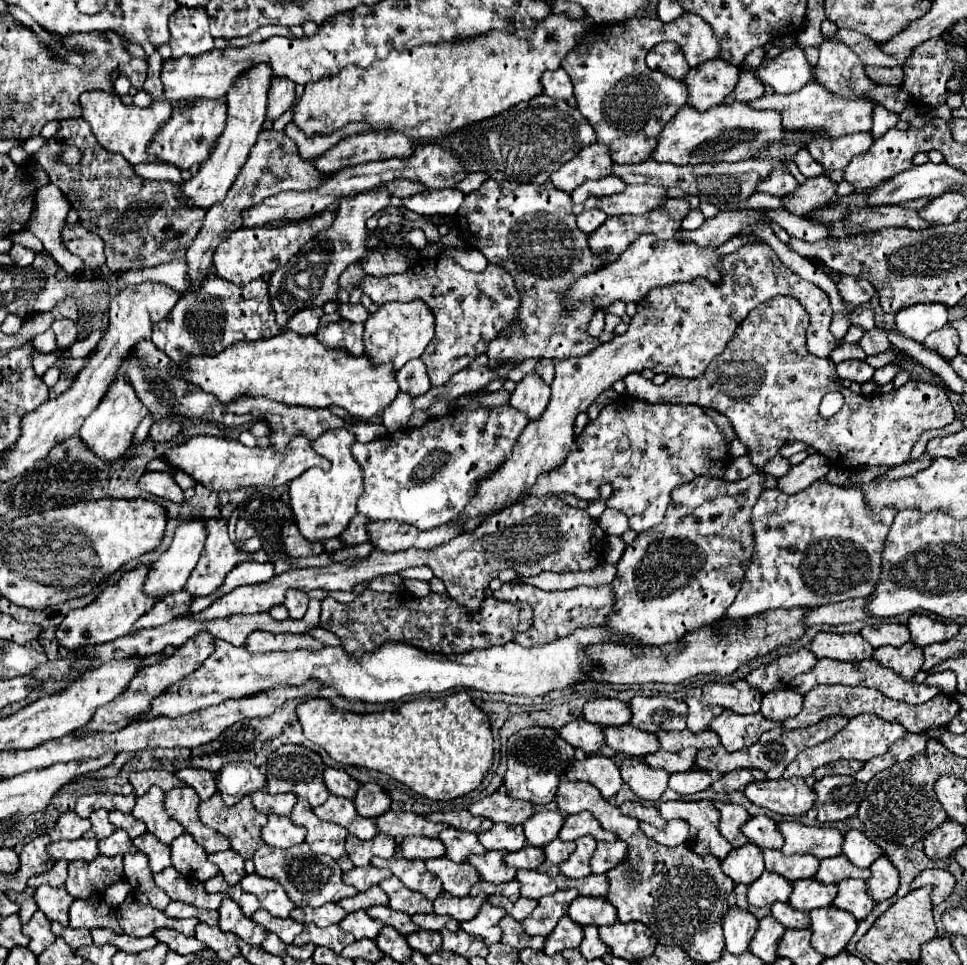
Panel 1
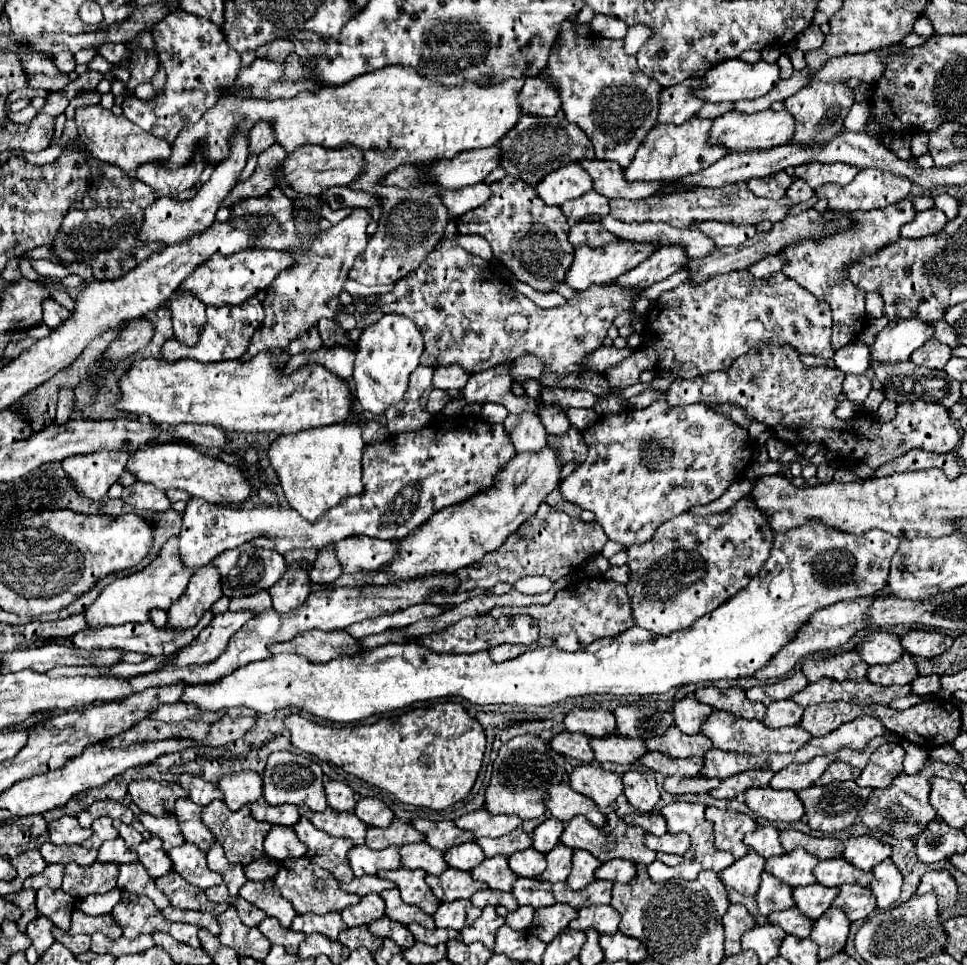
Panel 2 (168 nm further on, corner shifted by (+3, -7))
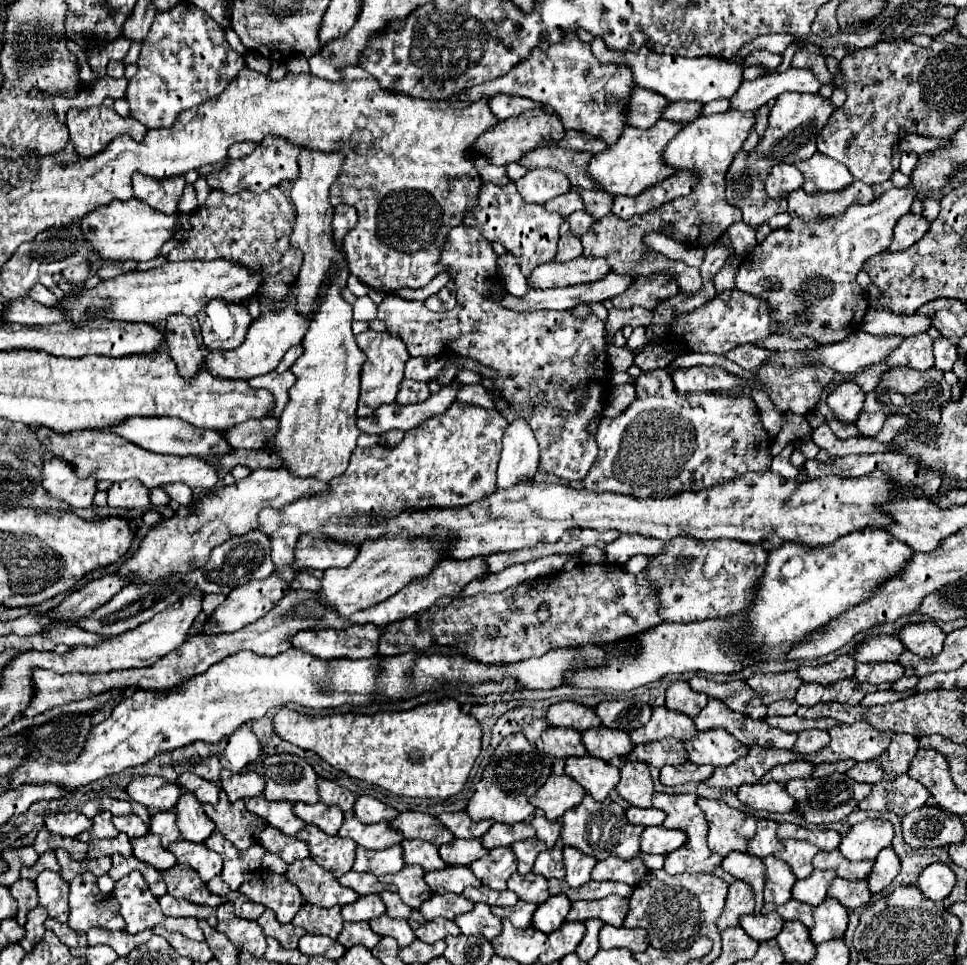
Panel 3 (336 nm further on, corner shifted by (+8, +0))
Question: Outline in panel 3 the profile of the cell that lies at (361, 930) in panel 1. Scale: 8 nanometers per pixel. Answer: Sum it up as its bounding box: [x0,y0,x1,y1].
[337,922,381,948]

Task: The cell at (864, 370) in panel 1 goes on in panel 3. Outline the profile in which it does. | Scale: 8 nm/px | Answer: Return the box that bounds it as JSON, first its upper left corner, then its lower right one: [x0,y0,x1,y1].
[827,382,865,424]

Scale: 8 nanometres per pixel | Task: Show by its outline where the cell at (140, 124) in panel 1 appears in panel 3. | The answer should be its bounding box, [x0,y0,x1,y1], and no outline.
[65,106,147,158]

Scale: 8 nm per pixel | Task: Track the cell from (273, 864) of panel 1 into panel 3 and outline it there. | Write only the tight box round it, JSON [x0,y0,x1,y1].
[287,858,359,908]

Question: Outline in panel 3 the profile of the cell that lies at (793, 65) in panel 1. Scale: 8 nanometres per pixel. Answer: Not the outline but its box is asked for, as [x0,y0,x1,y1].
[593,46,743,104]

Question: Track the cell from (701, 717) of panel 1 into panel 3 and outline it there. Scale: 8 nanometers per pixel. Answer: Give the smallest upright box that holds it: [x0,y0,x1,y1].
[665,680,709,718]

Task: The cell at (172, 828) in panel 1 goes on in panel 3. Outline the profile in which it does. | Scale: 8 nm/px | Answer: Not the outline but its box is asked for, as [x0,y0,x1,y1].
[151,812,181,848]

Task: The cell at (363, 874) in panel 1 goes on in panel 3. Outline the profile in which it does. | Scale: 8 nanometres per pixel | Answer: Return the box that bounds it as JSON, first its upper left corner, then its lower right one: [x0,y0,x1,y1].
[339,872,385,896]

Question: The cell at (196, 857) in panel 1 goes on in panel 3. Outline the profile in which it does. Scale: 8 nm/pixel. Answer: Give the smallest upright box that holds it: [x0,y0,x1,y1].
[167,840,223,882]

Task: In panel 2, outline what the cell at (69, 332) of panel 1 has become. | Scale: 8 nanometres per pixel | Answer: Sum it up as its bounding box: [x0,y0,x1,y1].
[44,299,70,329]

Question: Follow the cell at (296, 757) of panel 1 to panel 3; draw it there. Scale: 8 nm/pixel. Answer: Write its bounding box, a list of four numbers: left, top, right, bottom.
[265,754,317,804]

